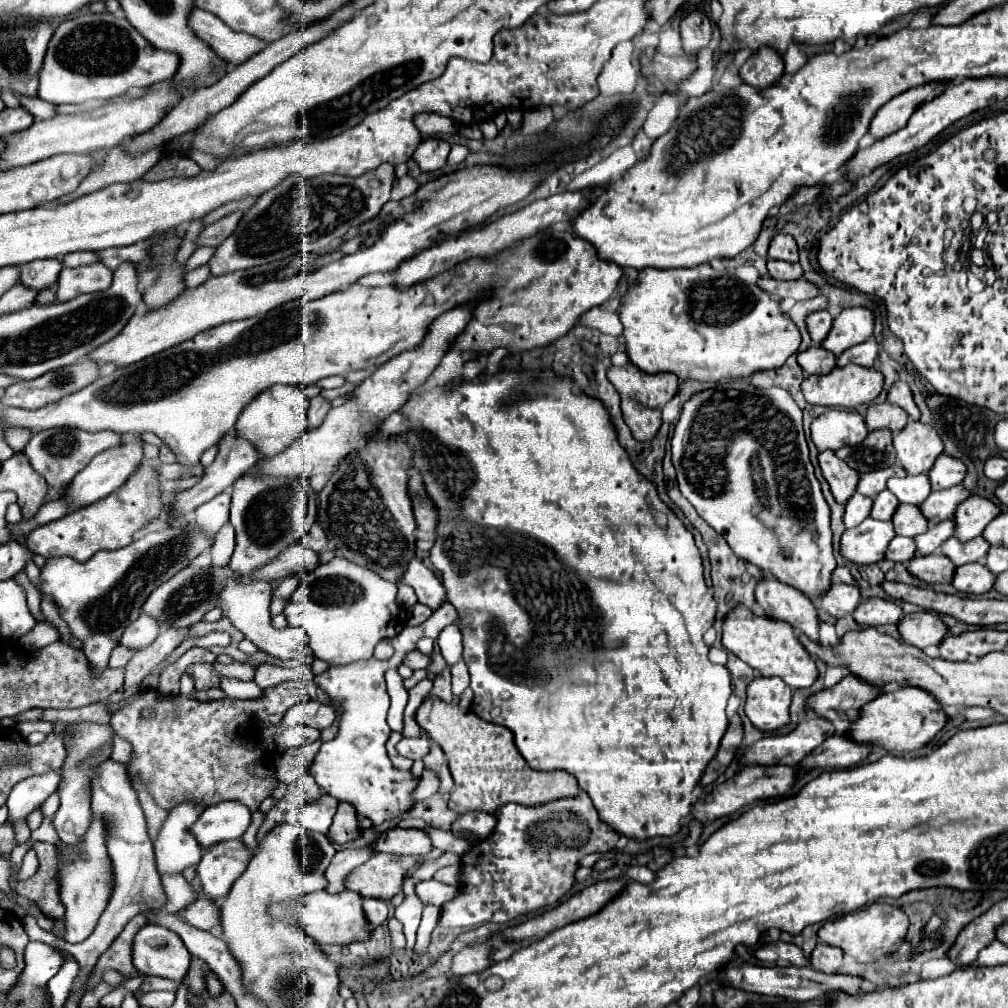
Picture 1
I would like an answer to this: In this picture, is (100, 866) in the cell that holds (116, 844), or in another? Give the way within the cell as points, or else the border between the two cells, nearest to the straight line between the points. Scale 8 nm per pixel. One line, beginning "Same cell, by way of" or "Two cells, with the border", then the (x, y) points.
Two cells, with the border (99, 921), (99, 917), (103, 914), (113, 894), (114, 875), (104, 840), (106, 833), (105, 824), (102, 824), (102, 821), (94, 816)

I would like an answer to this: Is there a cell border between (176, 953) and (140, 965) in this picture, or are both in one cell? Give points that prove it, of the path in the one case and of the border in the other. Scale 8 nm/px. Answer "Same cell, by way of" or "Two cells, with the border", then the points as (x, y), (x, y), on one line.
Same cell, by way of (141, 956)

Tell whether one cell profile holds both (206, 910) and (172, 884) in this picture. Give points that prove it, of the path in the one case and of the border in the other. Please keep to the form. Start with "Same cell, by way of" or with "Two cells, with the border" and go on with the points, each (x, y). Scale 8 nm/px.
Two cells, with the border (179, 914), (183, 909), (188, 908), (189, 905), (192, 905), (193, 903), (195, 903), (195, 901), (198, 901), (201, 895)

